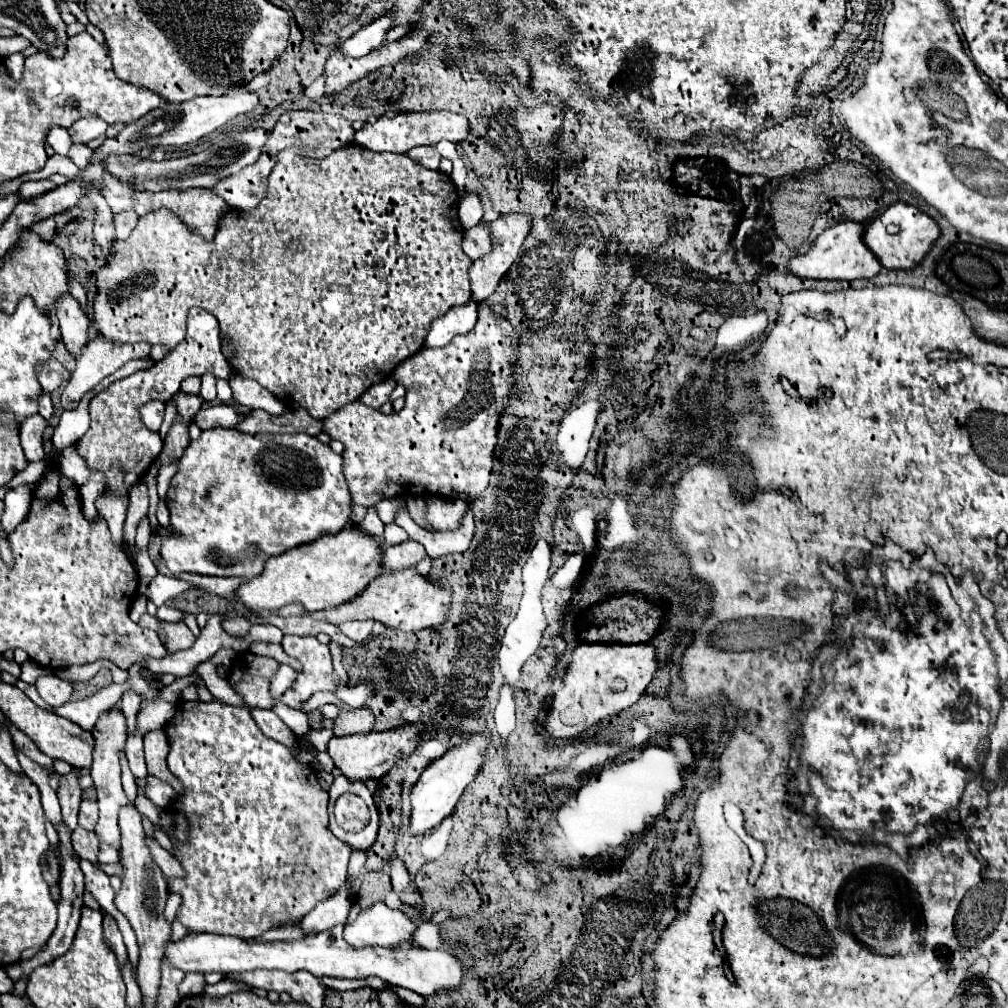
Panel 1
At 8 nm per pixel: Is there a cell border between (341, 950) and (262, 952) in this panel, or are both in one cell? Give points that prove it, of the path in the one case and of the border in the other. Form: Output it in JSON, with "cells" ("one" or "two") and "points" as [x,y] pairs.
{"cells":"one","points":[[303,953]]}

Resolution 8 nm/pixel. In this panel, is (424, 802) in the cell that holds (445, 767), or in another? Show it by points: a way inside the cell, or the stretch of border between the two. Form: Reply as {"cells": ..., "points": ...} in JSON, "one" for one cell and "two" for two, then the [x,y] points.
{"cells":"one","points":[[436,784]]}

